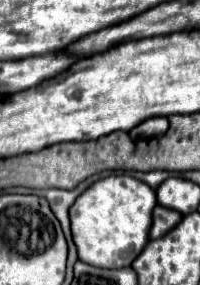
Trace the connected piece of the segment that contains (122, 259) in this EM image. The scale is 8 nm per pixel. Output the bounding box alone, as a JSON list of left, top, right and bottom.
[71,174,157,268]

